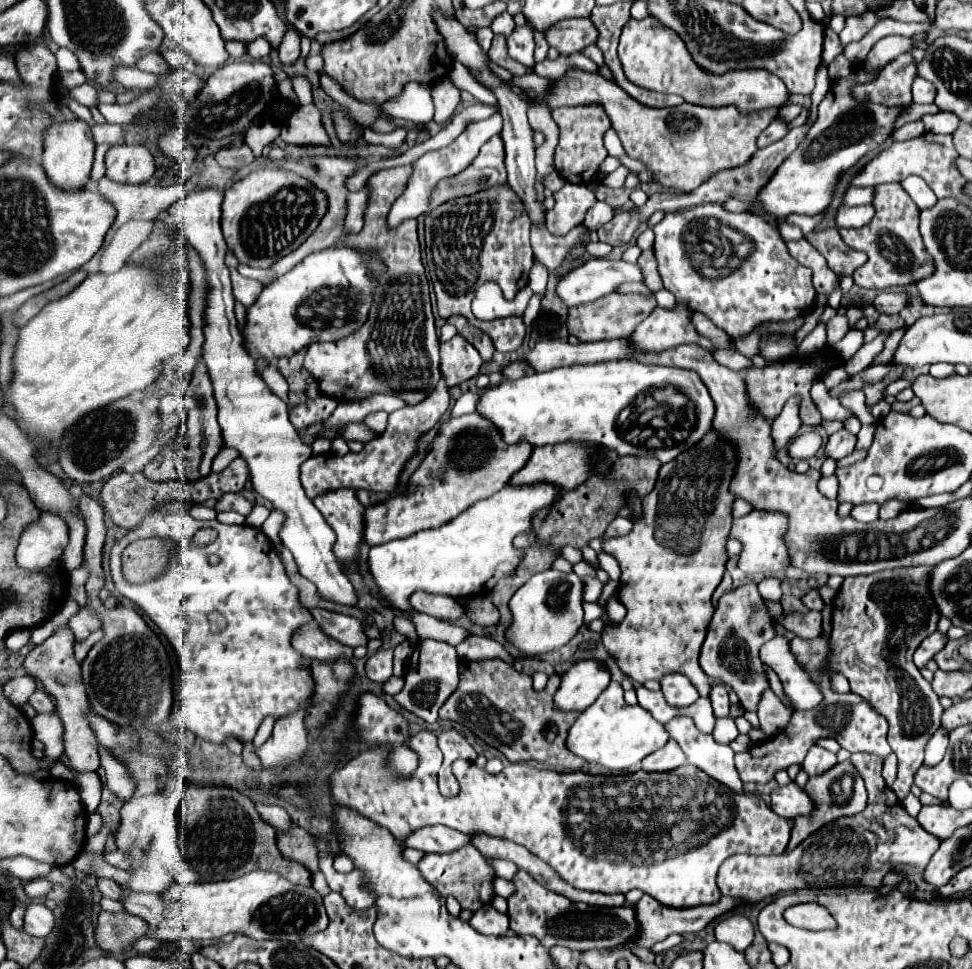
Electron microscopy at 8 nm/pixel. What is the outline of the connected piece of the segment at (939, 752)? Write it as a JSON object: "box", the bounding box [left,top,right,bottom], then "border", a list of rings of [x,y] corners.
{"box":[924,729,948,766],"border":[[[938,729],[930,741],[928,741],[925,747],[924,764],[928,766],[934,766],[938,764],[946,753],[946,747],[948,747],[948,731],[946,729]]]}

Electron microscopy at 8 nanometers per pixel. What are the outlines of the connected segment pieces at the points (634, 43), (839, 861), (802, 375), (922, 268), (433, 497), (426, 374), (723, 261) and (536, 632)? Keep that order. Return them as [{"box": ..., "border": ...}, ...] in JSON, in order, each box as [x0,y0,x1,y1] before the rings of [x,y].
[{"box":[617,17,788,113],"border":[[[652,17],[640,21],[630,19],[624,25],[617,51],[624,65],[624,73],[634,85],[660,93],[676,93],[694,105],[736,105],[740,111],[750,113],[756,109],[780,107],[780,103],[786,103],[788,99],[784,83],[780,83],[780,79],[776,79],[774,75],[766,75],[766,71],[728,71],[728,75],[722,77],[700,71],[700,67],[692,63],[692,57],[688,55],[684,41],[672,29],[664,27],[658,19]]]},{"box":[716,755,940,905],"border":[[[852,755],[850,763],[858,769],[866,783],[868,807],[858,815],[842,817],[832,821],[830,825],[824,825],[820,831],[810,835],[800,849],[792,853],[770,857],[732,855],[722,863],[716,877],[722,895],[736,895],[752,905],[776,893],[832,889],[832,885],[836,883],[840,883],[842,887],[862,885],[878,889],[890,869],[904,871],[906,875],[924,873],[930,857],[940,847],[940,839],[924,831],[924,827],[920,827],[920,823],[902,809],[894,791],[884,785],[880,759],[868,759],[868,755]]]},{"box":[742,347,842,427],"border":[[[824,347],[812,355],[806,355],[806,357],[794,357],[794,359],[786,359],[786,361],[778,361],[778,363],[772,363],[772,365],[766,365],[766,367],[748,367],[748,369],[742,369],[742,375],[744,375],[744,383],[746,383],[746,393],[748,393],[748,399],[750,403],[768,419],[776,419],[784,407],[784,403],[798,395],[802,401],[800,401],[800,419],[804,425],[810,425],[810,427],[816,427],[822,423],[822,417],[820,417],[820,411],[816,409],[816,405],[812,403],[810,399],[810,389],[812,385],[818,381],[818,379],[824,379],[832,369],[840,367],[842,365],[842,359],[838,357],[838,353],[832,349],[832,347]]]},{"box":[840,183,932,289],"border":[[[898,183],[876,187],[874,203],[876,217],[860,229],[840,229],[844,243],[868,255],[868,263],[854,271],[854,283],[864,289],[888,289],[892,285],[918,283],[932,273],[932,257],[926,251],[918,231],[918,207]]]},{"box":[364,413,534,545],"border":[[[478,413],[448,419],[440,425],[426,459],[410,477],[408,489],[366,509],[364,541],[368,545],[382,545],[392,539],[404,539],[418,531],[446,525],[472,503],[504,489],[512,475],[526,465],[532,449],[534,447],[526,441],[506,445],[498,427]]]},{"box":[304,165,440,405],"border":[[[412,165],[382,169],[370,177],[370,201],[364,215],[364,229],[340,241],[342,245],[354,245],[368,253],[380,255],[388,265],[388,273],[378,279],[374,293],[374,305],[368,323],[350,337],[332,343],[312,343],[304,357],[304,367],[314,375],[322,395],[336,399],[338,403],[362,401],[370,395],[394,395],[406,405],[418,405],[424,401],[440,381],[440,357],[438,335],[434,327],[434,315],[430,309],[428,281],[420,259],[418,221],[406,219],[398,227],[388,227],[388,211],[392,203],[404,193],[412,177]]]},{"box":[654,203,816,339],"border":[[[704,203],[682,213],[666,213],[664,219],[656,223],[654,233],[654,251],[664,287],[676,295],[676,301],[688,301],[694,311],[708,315],[708,319],[722,327],[732,339],[752,331],[762,321],[792,321],[804,315],[816,299],[812,271],[790,257],[776,223],[760,213],[732,213],[720,203]]]},{"box":[506,569,584,657],"border":[[[556,569],[536,573],[526,585],[522,585],[512,601],[510,609],[514,615],[512,625],[506,631],[506,637],[516,645],[524,657],[534,657],[538,653],[554,651],[566,645],[584,623],[582,611],[582,581],[578,575],[568,575]]]}]

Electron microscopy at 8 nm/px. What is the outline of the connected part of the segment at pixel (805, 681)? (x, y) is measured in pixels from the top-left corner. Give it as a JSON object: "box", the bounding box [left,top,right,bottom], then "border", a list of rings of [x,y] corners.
{"box":[760,637,822,711],"border":[[[774,637],[760,649],[762,661],[776,671],[784,685],[784,693],[790,697],[796,709],[808,711],[820,705],[822,693],[816,681],[812,681],[810,673],[804,671],[804,667],[796,661],[796,657],[790,651],[788,639]]]}

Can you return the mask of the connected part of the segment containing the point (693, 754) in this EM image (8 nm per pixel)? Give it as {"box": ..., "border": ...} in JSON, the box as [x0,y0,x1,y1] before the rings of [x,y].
{"box":[666,717,742,791],"border":[[[678,717],[666,723],[666,731],[682,747],[688,763],[700,767],[712,779],[732,787],[732,791],[742,791],[742,781],[732,763],[734,751],[730,745],[720,745],[712,735],[698,731],[692,717]]]}

